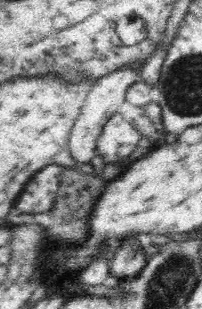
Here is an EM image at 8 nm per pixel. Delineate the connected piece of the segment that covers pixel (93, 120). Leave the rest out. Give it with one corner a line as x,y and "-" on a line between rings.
127,63
123,67
112,72
111,82
97,82
92,84
88,93
88,102
85,109
78,115
77,121
71,130
67,147
67,158
71,170
91,171
98,169
98,158
96,153
97,140
102,132
102,127
108,119
119,109
124,108
124,98
122,92
126,91
130,85
140,81
143,63

